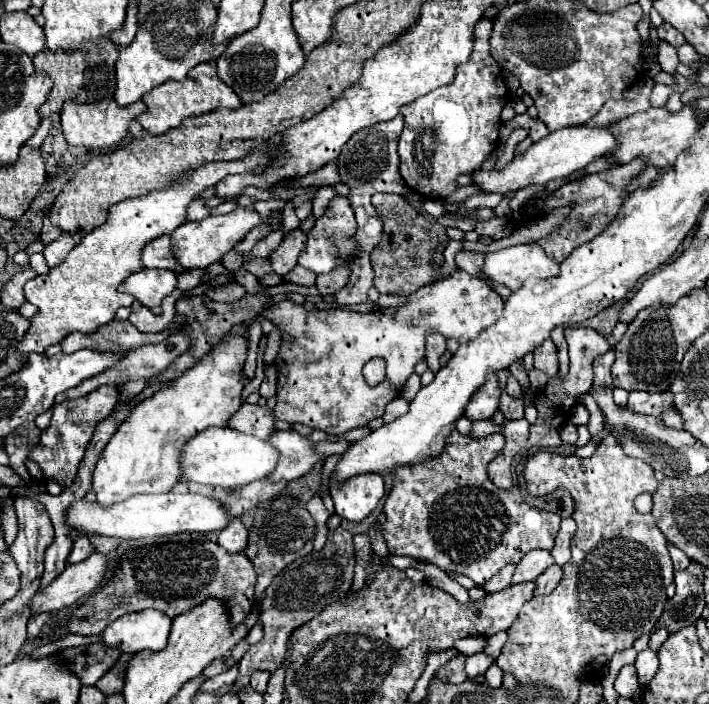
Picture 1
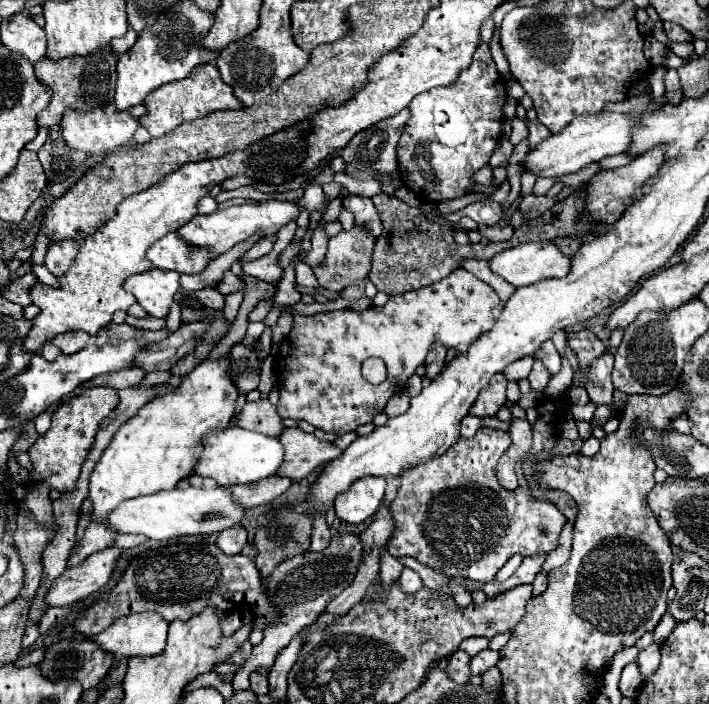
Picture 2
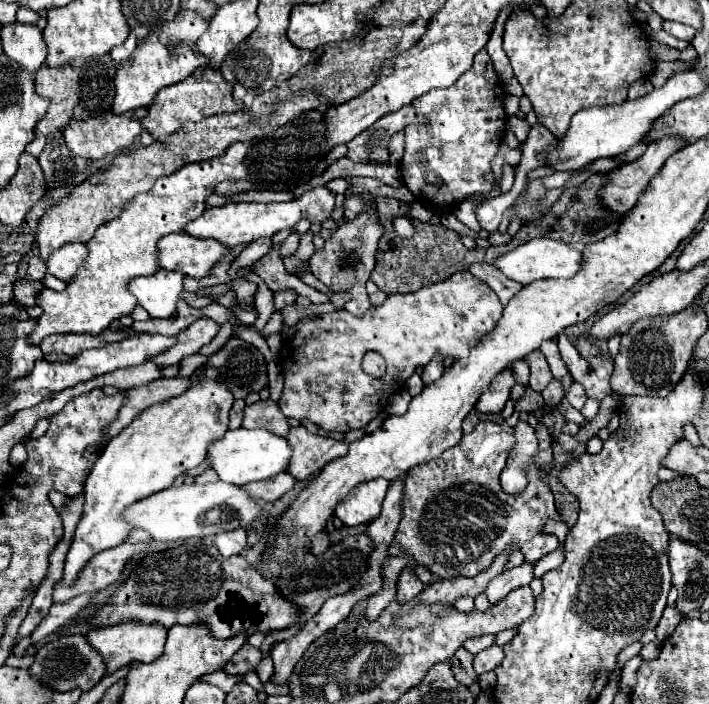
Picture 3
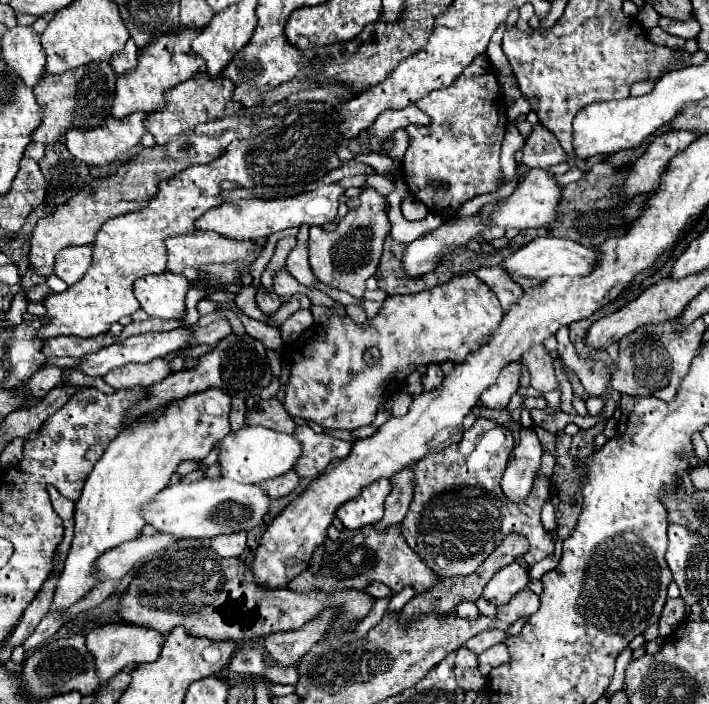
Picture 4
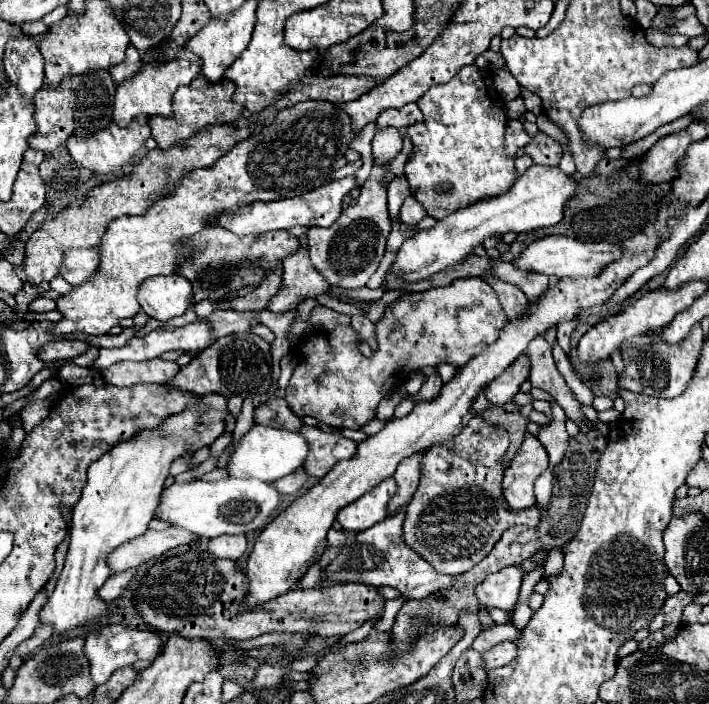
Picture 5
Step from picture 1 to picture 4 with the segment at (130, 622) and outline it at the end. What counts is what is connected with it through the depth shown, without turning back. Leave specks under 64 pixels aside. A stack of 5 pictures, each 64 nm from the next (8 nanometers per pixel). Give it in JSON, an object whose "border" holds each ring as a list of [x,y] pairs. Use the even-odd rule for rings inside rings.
{"border":[[[106,624],[100,628],[94,628],[86,636],[86,646],[96,658],[96,672],[102,682],[110,680],[114,674],[118,674],[128,664],[142,664],[142,662],[154,662],[160,656],[160,650],[164,646],[164,634],[152,628],[142,628],[134,624]]]}

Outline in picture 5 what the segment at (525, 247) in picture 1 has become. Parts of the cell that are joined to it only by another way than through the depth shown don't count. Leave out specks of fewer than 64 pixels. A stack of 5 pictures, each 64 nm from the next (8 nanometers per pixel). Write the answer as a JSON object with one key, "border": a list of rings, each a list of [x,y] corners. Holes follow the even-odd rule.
{"border":[[[546,236],[540,240],[534,240],[530,246],[526,246],[522,250],[522,254],[514,260],[514,266],[518,266],[520,270],[526,272],[540,272],[546,276],[596,276],[600,274],[600,270],[604,270],[604,266],[608,266],[610,262],[614,262],[616,258],[620,258],[620,250],[614,244],[608,242],[596,242],[596,244],[586,244],[586,242],[578,242],[566,236]]]}

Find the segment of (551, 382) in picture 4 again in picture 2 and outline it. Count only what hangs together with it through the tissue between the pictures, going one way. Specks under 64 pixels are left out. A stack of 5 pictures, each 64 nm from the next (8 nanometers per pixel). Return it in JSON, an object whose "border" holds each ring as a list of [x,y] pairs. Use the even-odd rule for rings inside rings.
{"border":[[[534,360],[534,368],[528,376],[530,384],[532,384],[532,390],[540,390],[540,388],[546,388],[546,380],[550,380],[550,372],[544,368],[544,364],[540,360]]]}

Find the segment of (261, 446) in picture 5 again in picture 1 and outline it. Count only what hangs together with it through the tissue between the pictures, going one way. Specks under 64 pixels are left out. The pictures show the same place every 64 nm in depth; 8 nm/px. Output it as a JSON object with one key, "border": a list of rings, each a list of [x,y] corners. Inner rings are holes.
{"border":[[[212,426],[186,442],[180,454],[180,466],[180,482],[198,482],[232,490],[236,486],[266,478],[276,466],[276,450],[272,450],[266,440],[252,438],[250,434],[240,434],[238,430],[232,430],[228,426]]]}

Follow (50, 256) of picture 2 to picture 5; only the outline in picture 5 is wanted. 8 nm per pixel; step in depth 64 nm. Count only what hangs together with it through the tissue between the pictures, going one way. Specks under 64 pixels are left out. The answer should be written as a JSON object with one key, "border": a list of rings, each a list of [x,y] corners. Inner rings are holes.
{"border":[[[78,248],[78,250],[68,250],[64,256],[64,262],[60,266],[60,276],[72,284],[78,286],[92,278],[98,266],[98,252],[96,248]]]}

